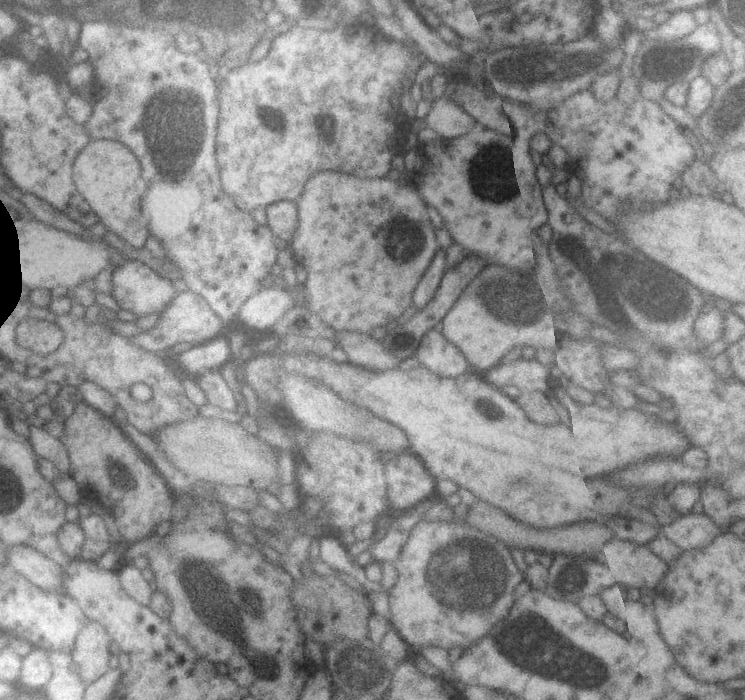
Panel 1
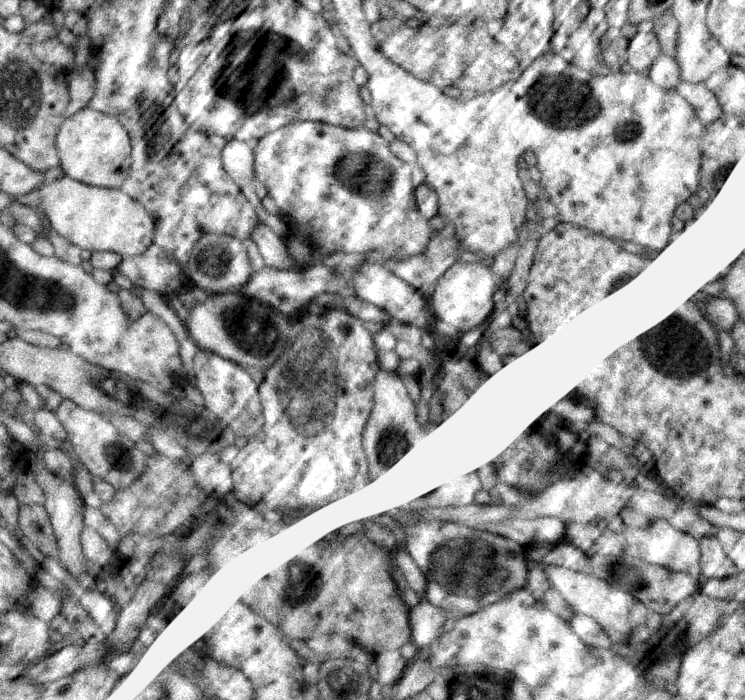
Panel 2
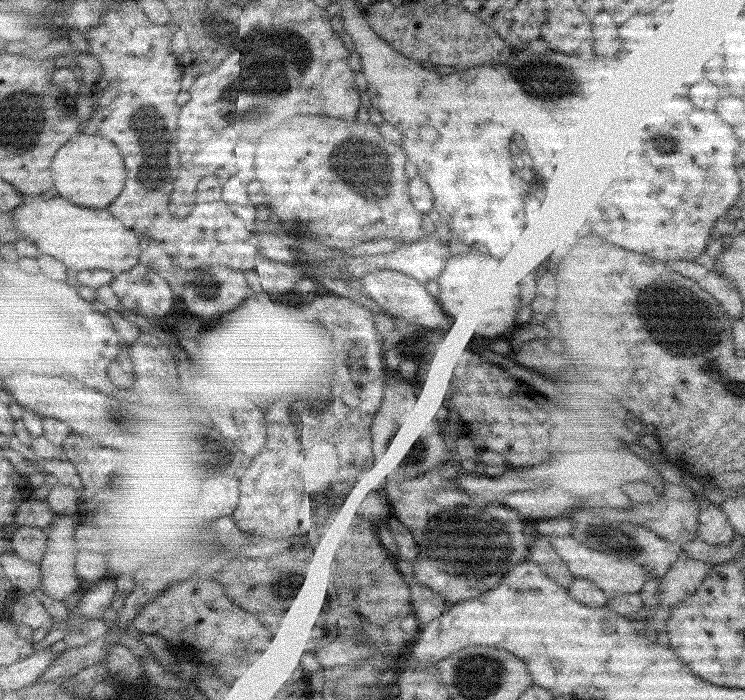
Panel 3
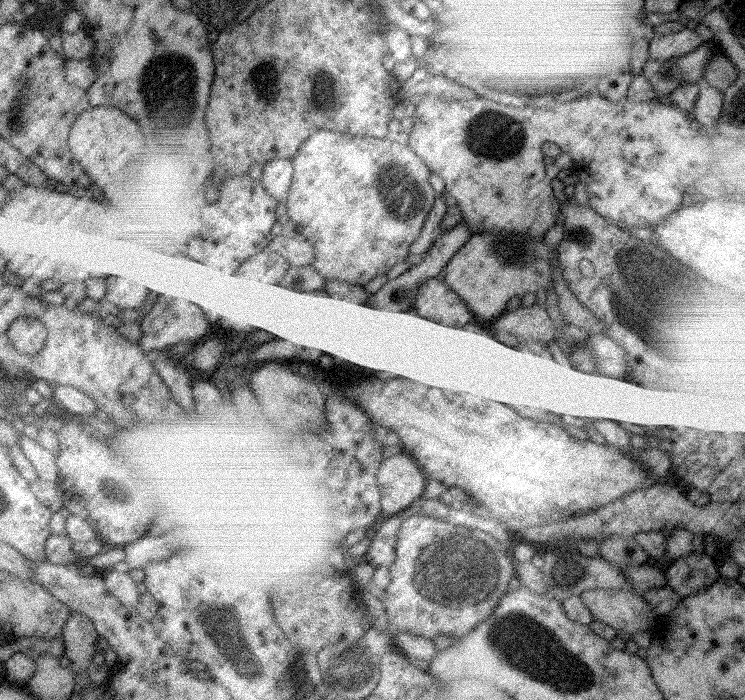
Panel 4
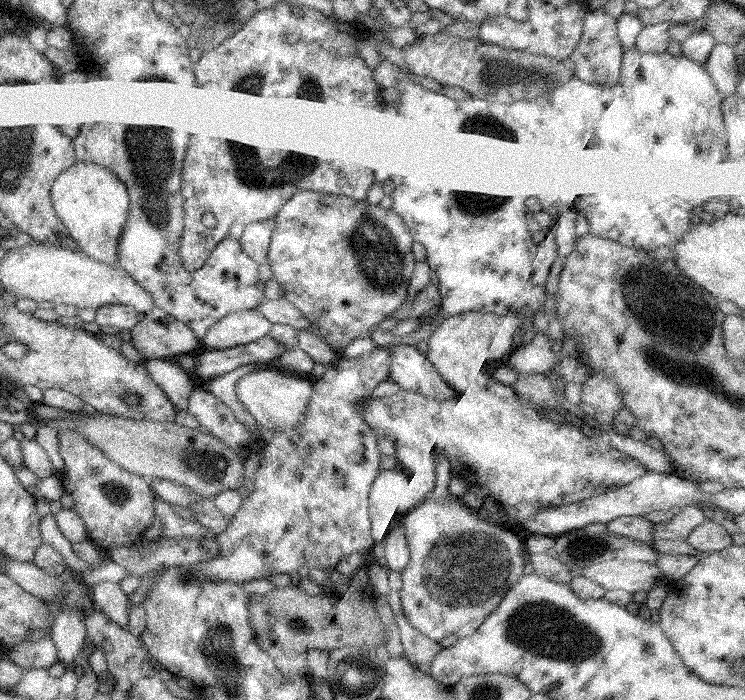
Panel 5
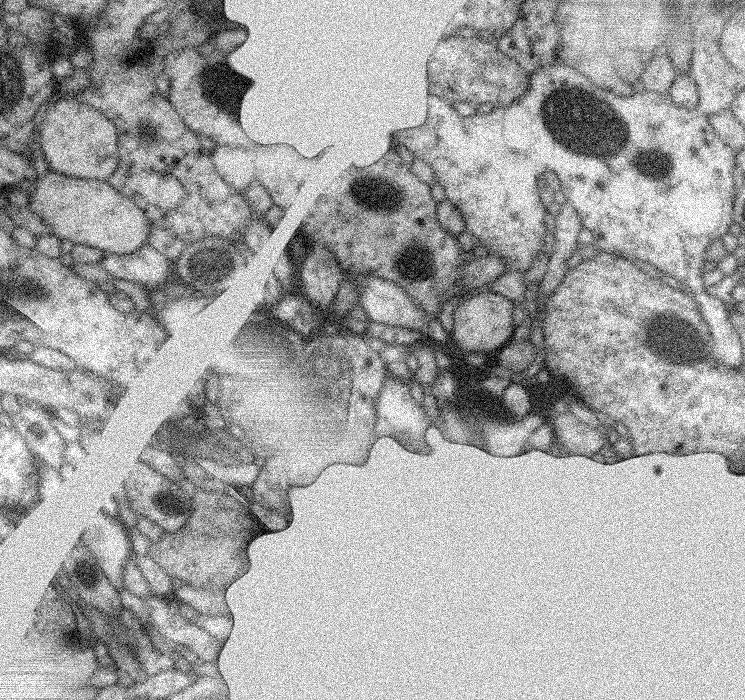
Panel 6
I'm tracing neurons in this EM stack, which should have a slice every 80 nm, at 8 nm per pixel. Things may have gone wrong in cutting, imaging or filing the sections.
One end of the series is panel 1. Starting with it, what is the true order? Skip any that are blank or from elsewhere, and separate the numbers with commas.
1, 4, 5, 3, 2, 6

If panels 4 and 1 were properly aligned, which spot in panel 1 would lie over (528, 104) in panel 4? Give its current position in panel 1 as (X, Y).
(519, 96)

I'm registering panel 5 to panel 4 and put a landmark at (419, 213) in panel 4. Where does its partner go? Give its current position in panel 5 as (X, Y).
(399, 283)

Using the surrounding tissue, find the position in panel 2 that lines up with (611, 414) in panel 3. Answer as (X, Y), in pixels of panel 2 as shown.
(612, 441)

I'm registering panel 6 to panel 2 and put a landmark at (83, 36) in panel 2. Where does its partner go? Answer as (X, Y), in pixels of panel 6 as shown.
(65, 28)

